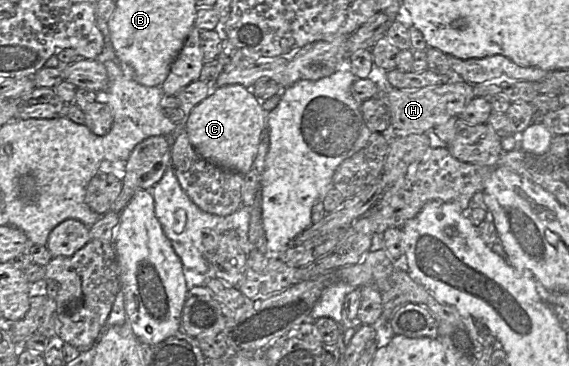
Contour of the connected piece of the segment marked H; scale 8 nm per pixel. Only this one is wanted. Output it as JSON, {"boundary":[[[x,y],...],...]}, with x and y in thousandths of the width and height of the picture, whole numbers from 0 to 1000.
{"boundary":[[[657,172],[647,216],[663,230],[666,251],[661,265],[670,268],[684,295],[685,347],[701,355],[694,361],[696,374],[761,358],[768,342],[786,333],[794,320],[805,320],[835,268],[831,232],[812,219],[793,216],[775,232],[735,246],[703,246],[687,232],[680,199],[678,189],[664,183]]]}

